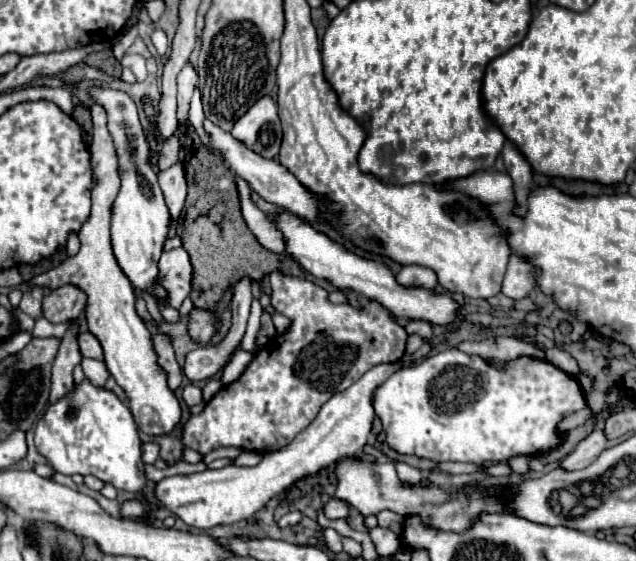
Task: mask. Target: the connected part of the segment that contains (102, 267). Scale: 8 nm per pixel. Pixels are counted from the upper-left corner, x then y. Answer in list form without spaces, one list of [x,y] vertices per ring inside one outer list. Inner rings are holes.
[[[95,104],[91,106],[93,116],[93,140],[91,140],[91,164],[93,174],[97,180],[97,186],[93,188],[93,208],[91,218],[83,224],[79,232],[81,250],[77,256],[67,258],[63,264],[51,268],[49,272],[43,272],[29,280],[31,288],[49,288],[55,290],[65,284],[73,284],[79,290],[87,294],[87,306],[85,306],[85,318],[89,332],[101,342],[101,348],[105,352],[105,364],[111,372],[111,376],[117,380],[117,384],[125,390],[129,398],[129,410],[135,418],[135,424],[145,434],[157,436],[167,434],[173,430],[173,426],[181,418],[181,406],[175,394],[169,390],[165,372],[157,368],[157,356],[151,346],[151,334],[145,326],[145,322],[135,312],[135,292],[129,284],[127,276],[121,272],[113,250],[111,250],[111,208],[121,188],[119,178],[119,156],[113,144],[113,138],[107,130],[107,112],[103,106]]]

